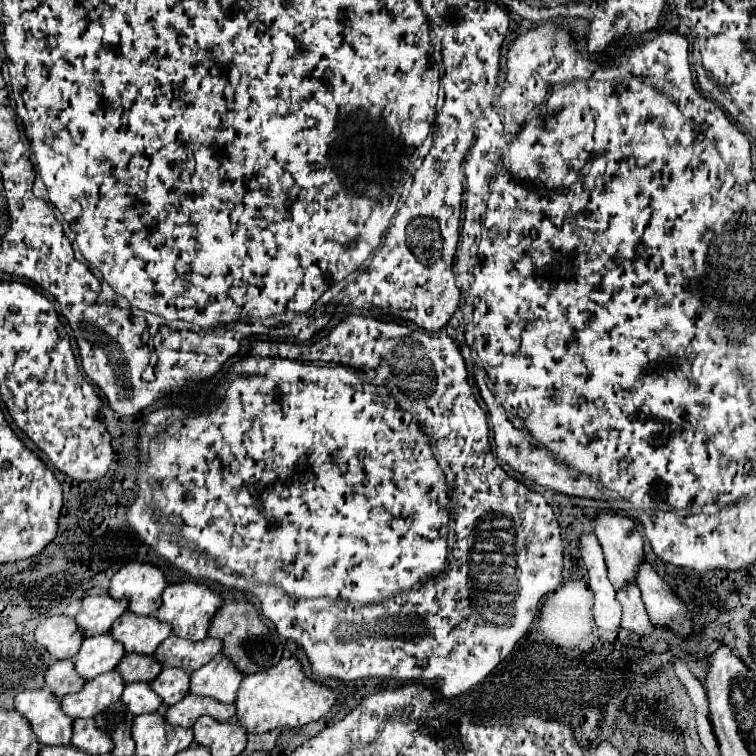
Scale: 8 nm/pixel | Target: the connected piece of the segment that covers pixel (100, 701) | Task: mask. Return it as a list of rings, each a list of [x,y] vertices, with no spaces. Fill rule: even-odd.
[[[109,671],[85,681],[83,689],[75,695],[65,695],[61,699],[63,711],[77,719],[77,717],[95,717],[101,709],[117,703],[123,693],[123,679],[117,671]]]

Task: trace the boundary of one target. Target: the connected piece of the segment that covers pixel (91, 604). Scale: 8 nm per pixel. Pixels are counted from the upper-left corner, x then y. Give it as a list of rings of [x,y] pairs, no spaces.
[[[91,595],[83,599],[83,607],[77,613],[77,625],[85,631],[85,637],[109,633],[113,621],[121,617],[129,607],[125,599],[113,599],[111,595]]]

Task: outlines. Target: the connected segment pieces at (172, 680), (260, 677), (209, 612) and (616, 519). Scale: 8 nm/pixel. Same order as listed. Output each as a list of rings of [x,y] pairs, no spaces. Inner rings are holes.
[[[163,667],[163,671],[151,683],[151,687],[163,699],[163,703],[175,705],[189,693],[189,677],[191,677],[191,673],[185,669]]]
[[[295,657],[281,659],[267,671],[245,675],[237,693],[237,723],[249,733],[267,733],[273,729],[301,727],[325,717],[335,705],[337,695],[323,683],[305,675]]]
[[[181,581],[181,583],[169,585],[163,591],[163,605],[157,611],[157,617],[173,627],[173,635],[187,637],[191,641],[199,641],[199,639],[207,637],[209,623],[221,605],[223,605],[223,599],[219,595],[215,595],[205,583]]]
[[[605,513],[595,519],[595,535],[609,567],[609,581],[619,591],[635,583],[637,571],[645,561],[643,537],[627,517]]]

